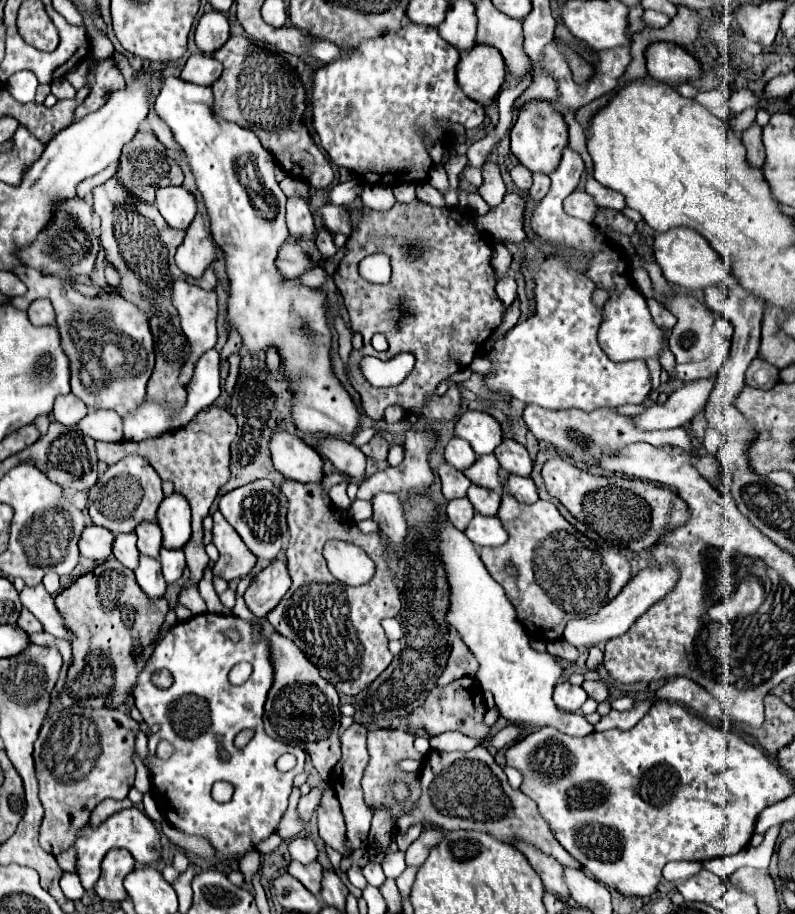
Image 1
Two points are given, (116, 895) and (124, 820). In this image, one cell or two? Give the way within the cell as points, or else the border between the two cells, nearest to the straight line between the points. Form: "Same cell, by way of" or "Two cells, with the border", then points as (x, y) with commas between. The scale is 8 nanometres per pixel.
Two cells, with the border (94, 892), (93, 889), (96, 882), (101, 876), (102, 860), (110, 850), (128, 850), (136, 859), (137, 866)

